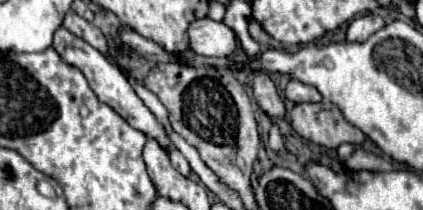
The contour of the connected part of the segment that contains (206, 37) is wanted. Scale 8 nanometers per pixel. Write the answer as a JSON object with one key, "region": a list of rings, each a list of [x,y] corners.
{"region":[[[209,17],[193,21],[189,25],[189,39],[191,49],[197,55],[207,57],[229,57],[237,47],[237,37],[231,27],[225,23],[217,23]]]}

